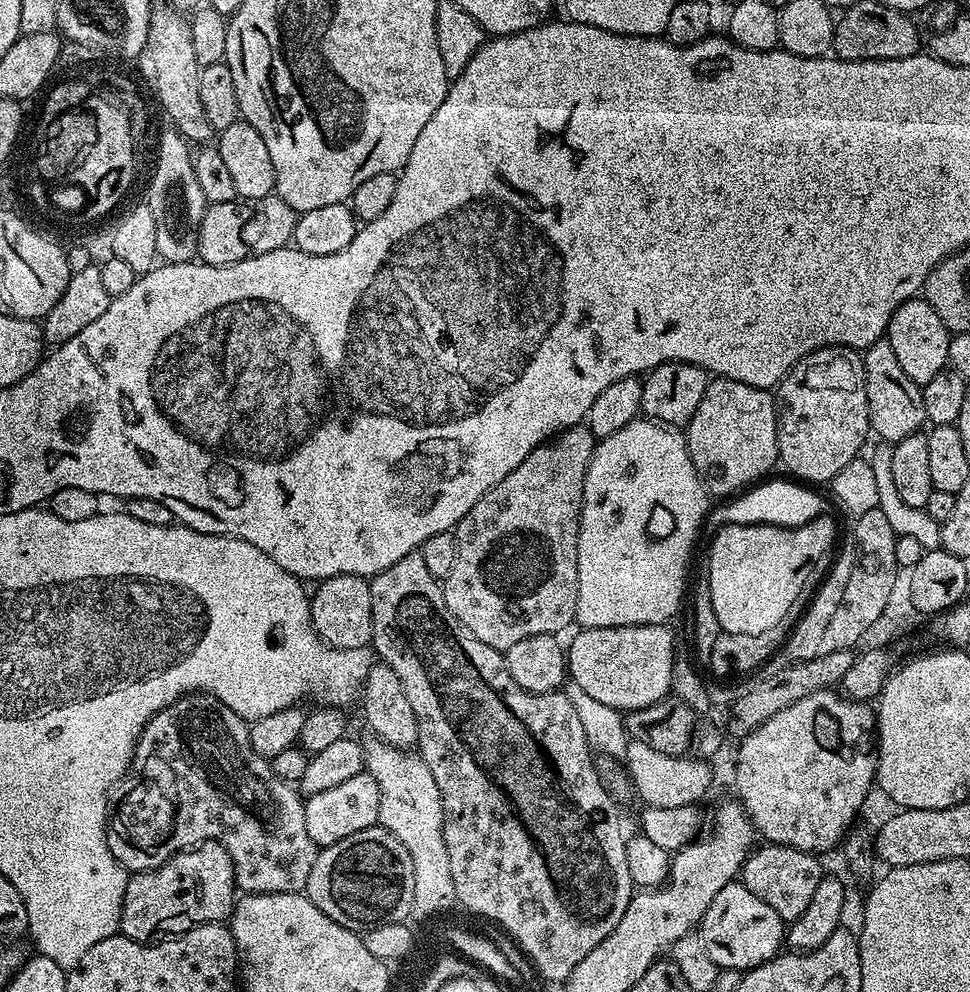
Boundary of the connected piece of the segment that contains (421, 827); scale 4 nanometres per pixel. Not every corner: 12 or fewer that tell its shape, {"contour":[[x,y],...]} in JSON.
{"contour":[[369,747],[379,827],[414,862],[413,913],[456,904],[444,807],[419,754]]}

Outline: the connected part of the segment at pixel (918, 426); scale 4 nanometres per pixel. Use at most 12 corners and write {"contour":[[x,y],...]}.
{"contour":[[886,338],[863,349],[868,423],[889,445],[921,431],[921,385]]}

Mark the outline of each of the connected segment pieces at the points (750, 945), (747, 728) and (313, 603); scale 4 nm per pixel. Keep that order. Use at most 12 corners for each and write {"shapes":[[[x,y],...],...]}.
{"shapes":[[[744,883],[718,890],[698,934],[720,969],[778,955],[786,921]],[[853,649],[789,662],[732,704],[737,737],[806,694],[832,690]],[[338,574],[315,585],[312,629],[331,648],[367,648],[372,586]]]}

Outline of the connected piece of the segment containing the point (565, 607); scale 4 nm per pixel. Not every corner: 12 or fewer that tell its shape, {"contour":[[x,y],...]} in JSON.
{"contour":[[581,422],[456,523],[442,582],[507,653],[573,627]]}

